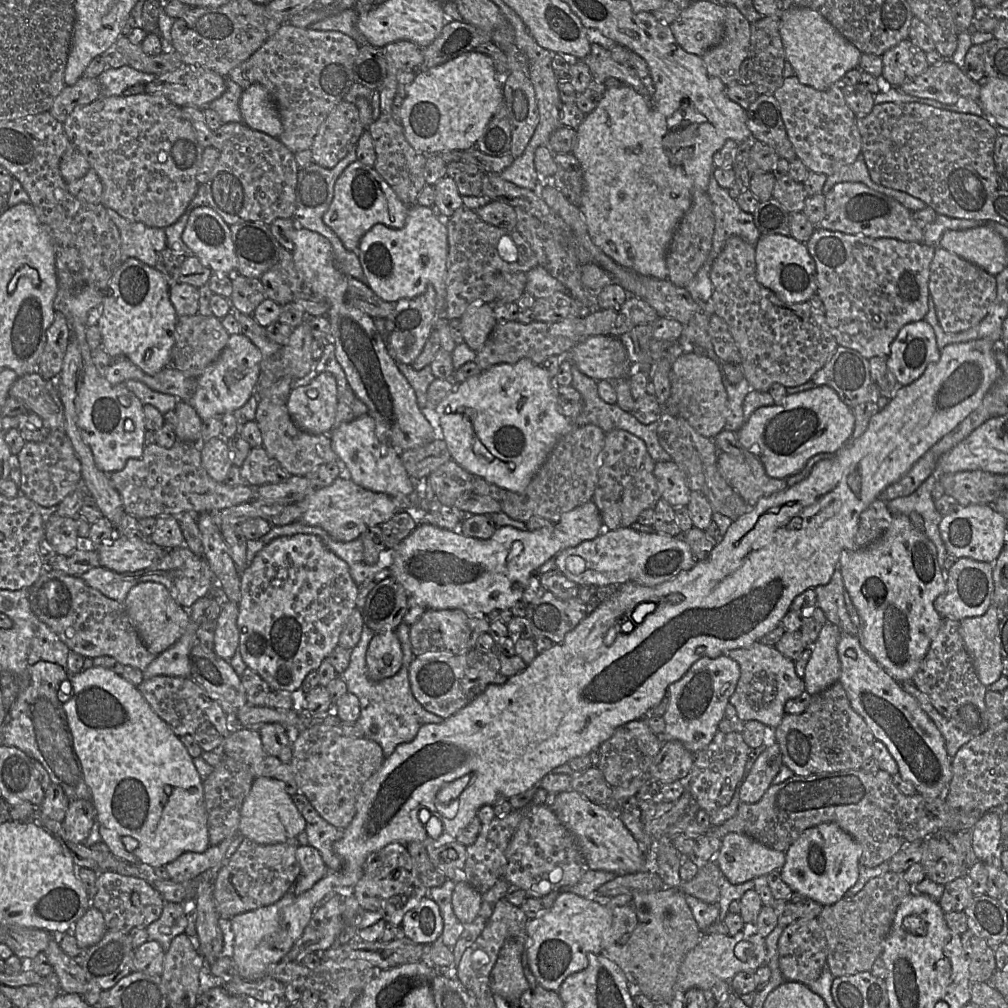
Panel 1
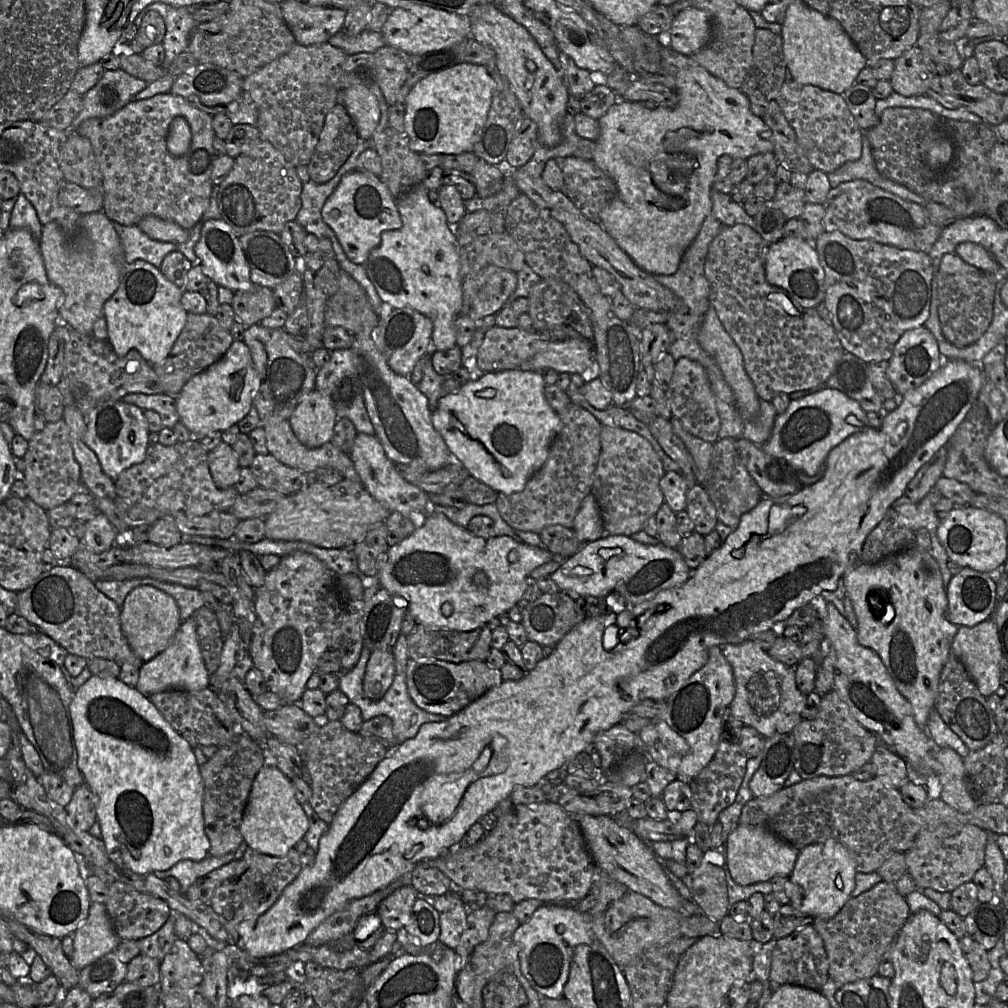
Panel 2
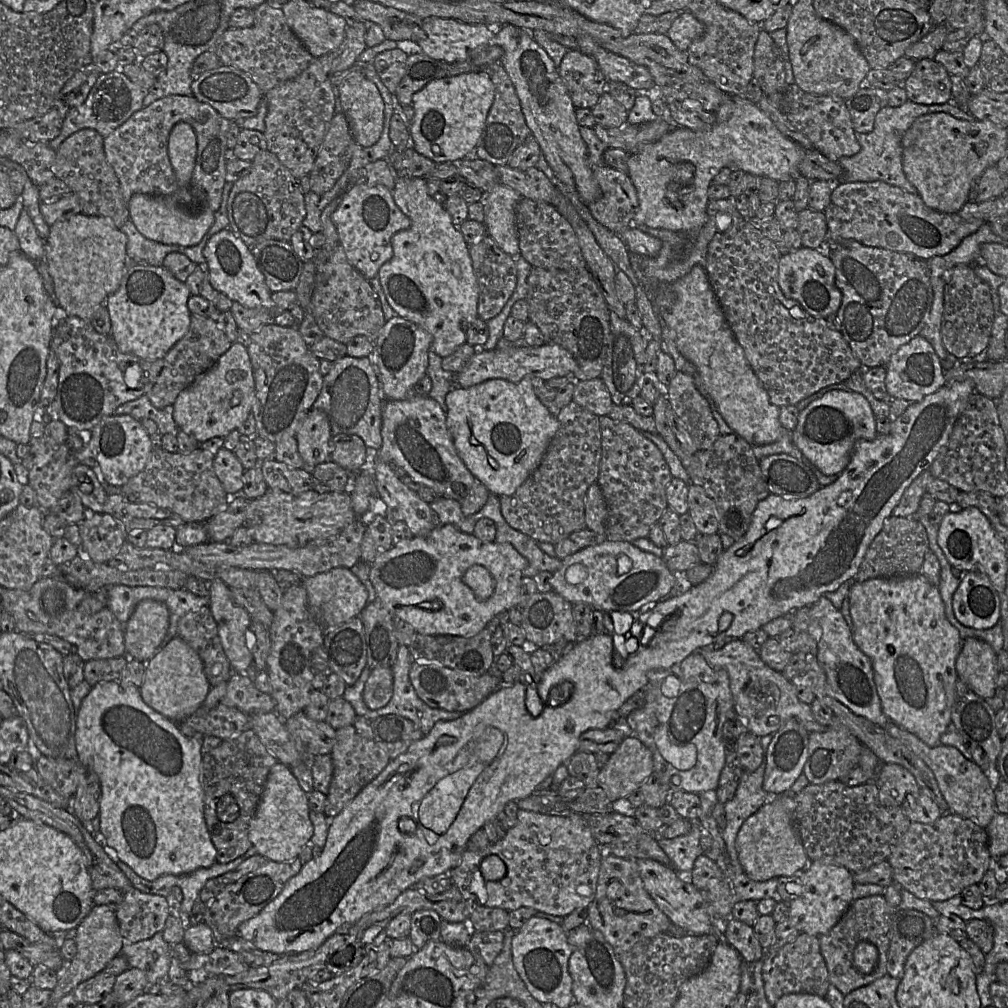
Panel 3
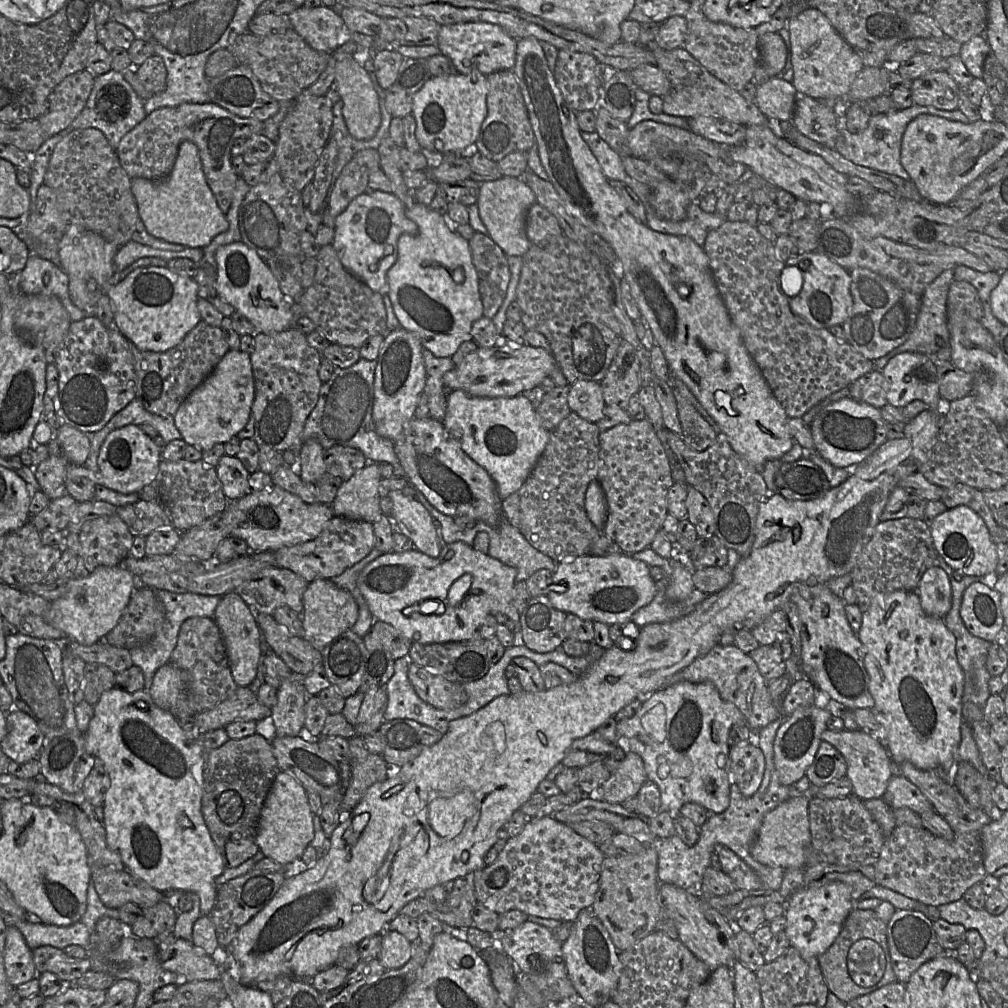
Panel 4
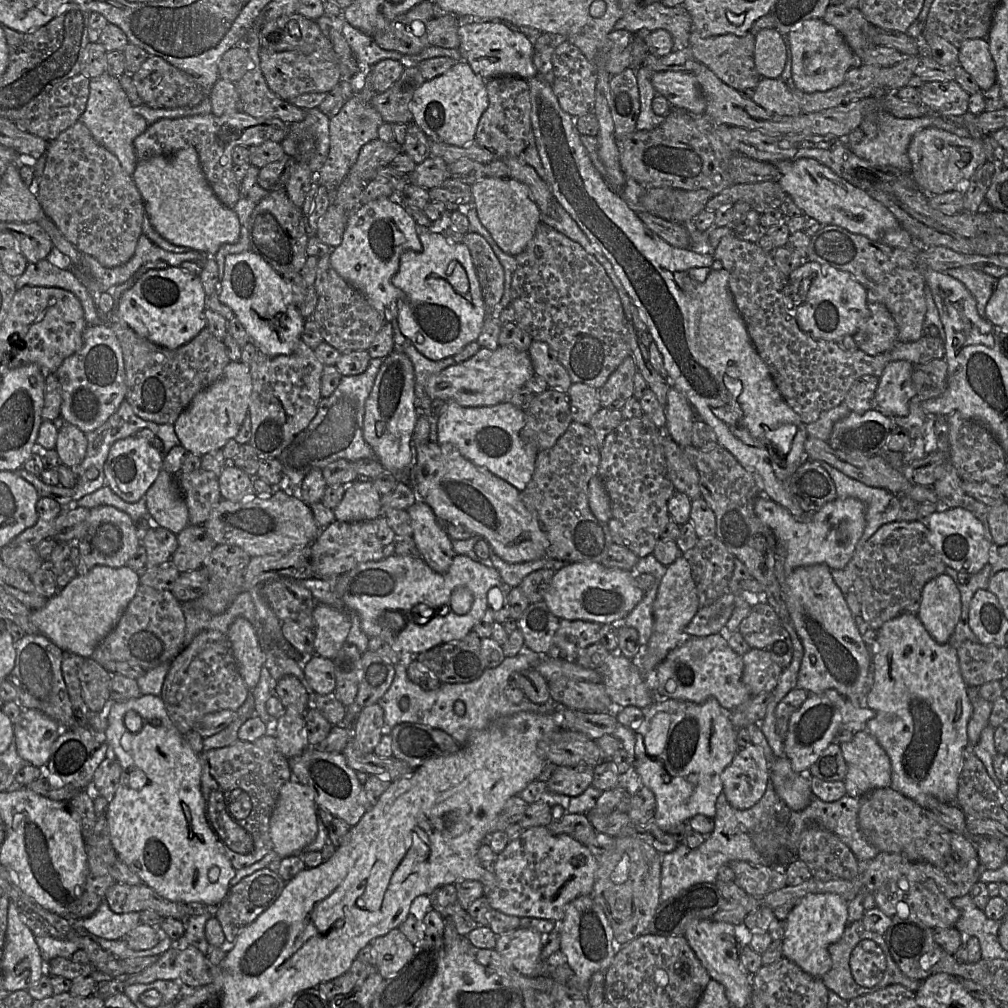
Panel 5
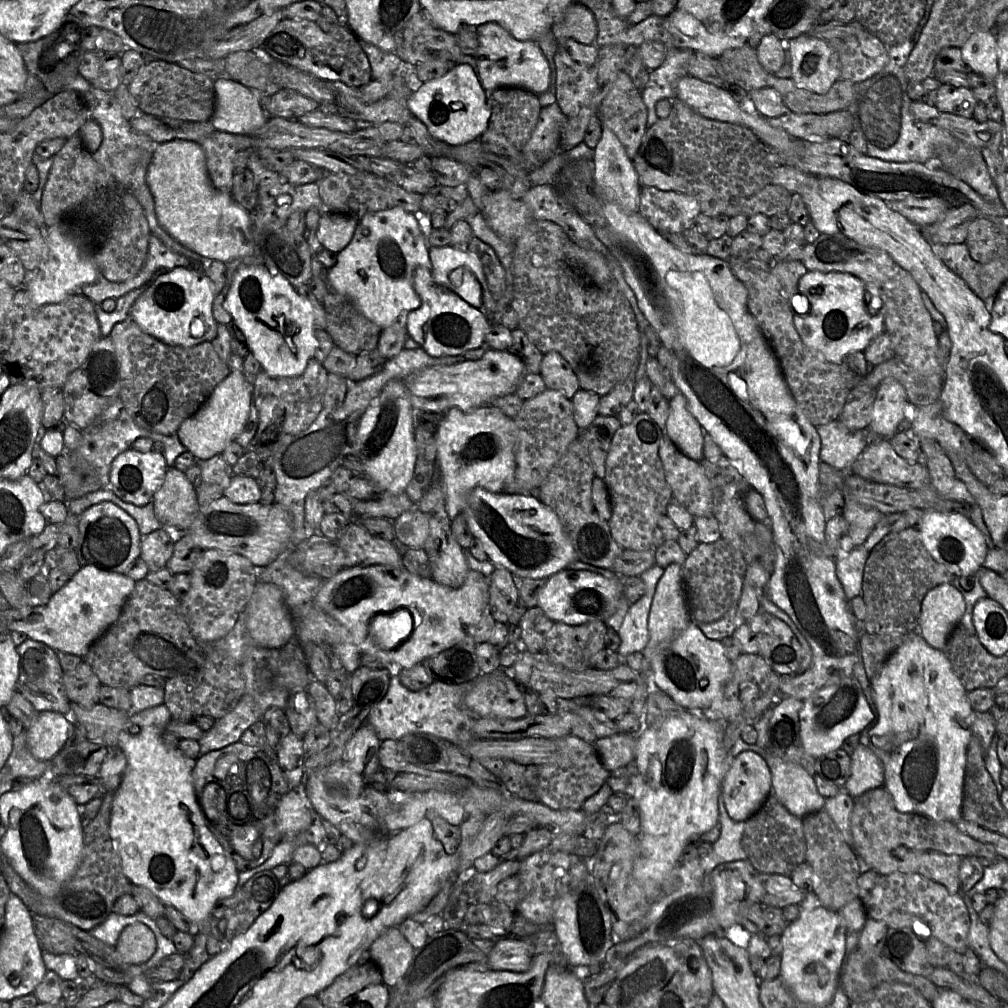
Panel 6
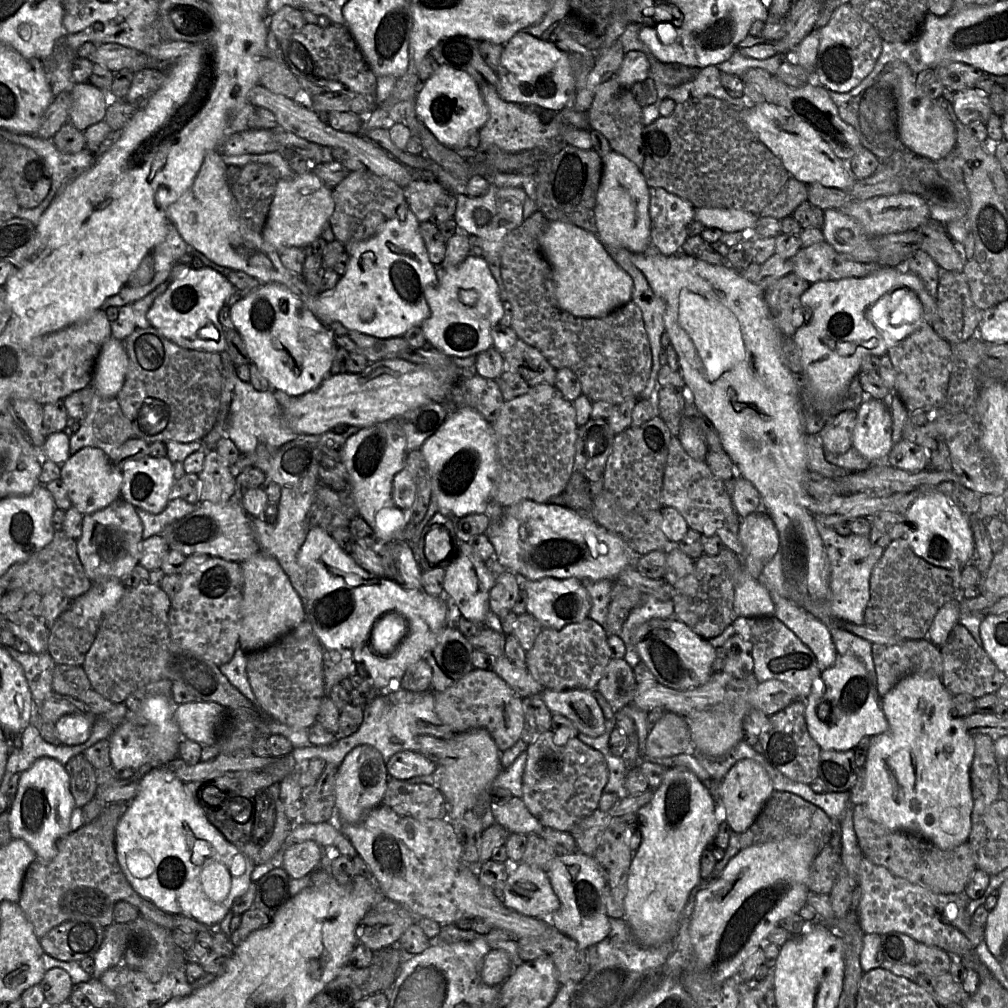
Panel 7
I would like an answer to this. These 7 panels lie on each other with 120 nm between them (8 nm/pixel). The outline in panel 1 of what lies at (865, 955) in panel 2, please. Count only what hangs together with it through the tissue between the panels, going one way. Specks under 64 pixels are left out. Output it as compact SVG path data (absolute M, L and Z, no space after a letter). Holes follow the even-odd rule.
M890 871L871 879L855 896L823 907L818 920L827 940L827 964L835 978L871 971L882 953L899 905L910 894L911 884L904 873Z

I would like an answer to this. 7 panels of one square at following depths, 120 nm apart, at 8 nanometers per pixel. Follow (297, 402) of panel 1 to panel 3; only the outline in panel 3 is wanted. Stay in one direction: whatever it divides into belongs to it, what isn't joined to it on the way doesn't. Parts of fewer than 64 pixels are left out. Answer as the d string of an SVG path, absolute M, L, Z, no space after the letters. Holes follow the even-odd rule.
M311 409L301 421L295 438L304 461L303 469L311 472L317 465L331 460L332 434L328 417L323 411Z

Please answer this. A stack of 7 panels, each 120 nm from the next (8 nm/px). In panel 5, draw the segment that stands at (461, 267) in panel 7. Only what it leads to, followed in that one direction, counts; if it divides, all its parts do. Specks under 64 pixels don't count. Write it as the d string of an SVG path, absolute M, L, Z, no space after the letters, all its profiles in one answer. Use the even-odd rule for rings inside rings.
M419 225L418 237L422 251L405 251L392 278L393 285L403 292L403 297L396 301L397 322L403 335L420 353L439 361L454 357L466 345L477 341L487 311L469 249Z

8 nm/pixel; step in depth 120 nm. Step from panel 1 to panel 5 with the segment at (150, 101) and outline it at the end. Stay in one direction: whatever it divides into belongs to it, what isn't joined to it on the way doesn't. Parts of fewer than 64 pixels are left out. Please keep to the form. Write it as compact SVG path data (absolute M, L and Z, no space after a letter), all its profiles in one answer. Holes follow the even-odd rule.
M243 112L222 116L212 113L182 118L162 118L134 139L133 146L138 162L155 156L172 155L180 149L196 149L201 169L219 201L234 209L241 191L241 183L233 171L232 152L236 146L251 147L266 141L281 143L289 133L289 125L280 119L256 118Z

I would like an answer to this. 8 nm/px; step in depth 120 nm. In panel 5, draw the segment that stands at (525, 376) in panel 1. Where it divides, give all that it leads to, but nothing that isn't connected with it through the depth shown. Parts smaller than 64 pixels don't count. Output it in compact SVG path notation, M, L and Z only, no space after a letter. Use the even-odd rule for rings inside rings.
M453 400L446 402L438 419L437 442L440 445L453 444L464 458L476 466L487 468L492 474L515 487L518 491L523 491L532 478L539 452L532 442L522 437L522 429L525 426L524 410L516 407L510 401L482 407L463 407Z

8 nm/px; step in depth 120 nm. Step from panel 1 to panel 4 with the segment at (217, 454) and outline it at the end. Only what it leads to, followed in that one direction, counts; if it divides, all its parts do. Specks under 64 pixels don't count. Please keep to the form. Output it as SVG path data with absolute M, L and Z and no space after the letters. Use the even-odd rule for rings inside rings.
M224 454L216 467L225 497L235 500L250 494L249 473L236 456Z

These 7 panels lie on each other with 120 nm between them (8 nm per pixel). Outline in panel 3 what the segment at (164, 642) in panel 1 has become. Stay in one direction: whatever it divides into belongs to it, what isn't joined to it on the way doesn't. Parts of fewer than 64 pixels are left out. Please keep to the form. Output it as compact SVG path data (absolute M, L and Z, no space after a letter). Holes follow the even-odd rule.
M143 600L124 626L126 656L147 663L161 649L169 627L167 606L154 600Z

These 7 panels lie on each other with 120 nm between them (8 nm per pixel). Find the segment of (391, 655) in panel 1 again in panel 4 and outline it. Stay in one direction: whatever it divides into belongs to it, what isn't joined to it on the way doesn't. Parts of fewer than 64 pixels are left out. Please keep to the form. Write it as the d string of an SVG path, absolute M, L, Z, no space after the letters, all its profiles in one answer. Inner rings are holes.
M385 687L372 689L364 694L357 723L356 734L363 737L379 730L384 720L384 713L388 704Z

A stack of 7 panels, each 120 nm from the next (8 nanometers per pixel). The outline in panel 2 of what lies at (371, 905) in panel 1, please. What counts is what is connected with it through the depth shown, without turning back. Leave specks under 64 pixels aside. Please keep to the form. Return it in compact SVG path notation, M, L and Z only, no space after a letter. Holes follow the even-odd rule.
M403 885L384 898L378 905L376 914L385 930L398 932L409 921L412 908L419 893L411 885Z

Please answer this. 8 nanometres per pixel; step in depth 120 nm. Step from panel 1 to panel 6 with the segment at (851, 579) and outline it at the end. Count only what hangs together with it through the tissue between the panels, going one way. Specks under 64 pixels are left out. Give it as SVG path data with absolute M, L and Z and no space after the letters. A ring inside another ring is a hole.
M918 631L909 633L871 679L871 685L877 719L862 733L865 733L868 746L883 765L883 786L892 796L896 809L902 813L920 814L935 821L957 822L962 818L966 749L972 737L975 711L968 701L968 692L953 671L944 651L930 646Z

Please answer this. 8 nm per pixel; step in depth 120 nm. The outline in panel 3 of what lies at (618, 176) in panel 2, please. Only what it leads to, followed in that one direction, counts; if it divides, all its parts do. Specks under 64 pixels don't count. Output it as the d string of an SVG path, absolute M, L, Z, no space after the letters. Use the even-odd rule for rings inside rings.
M728 96L715 112L714 123L706 129L692 130L674 126L658 141L629 155L627 174L635 186L639 201L632 225L670 230L690 237L707 221L708 188L721 168L740 168L746 173L780 182L799 176L798 164L804 156L804 151L805 149L777 129L758 104L742 96Z

